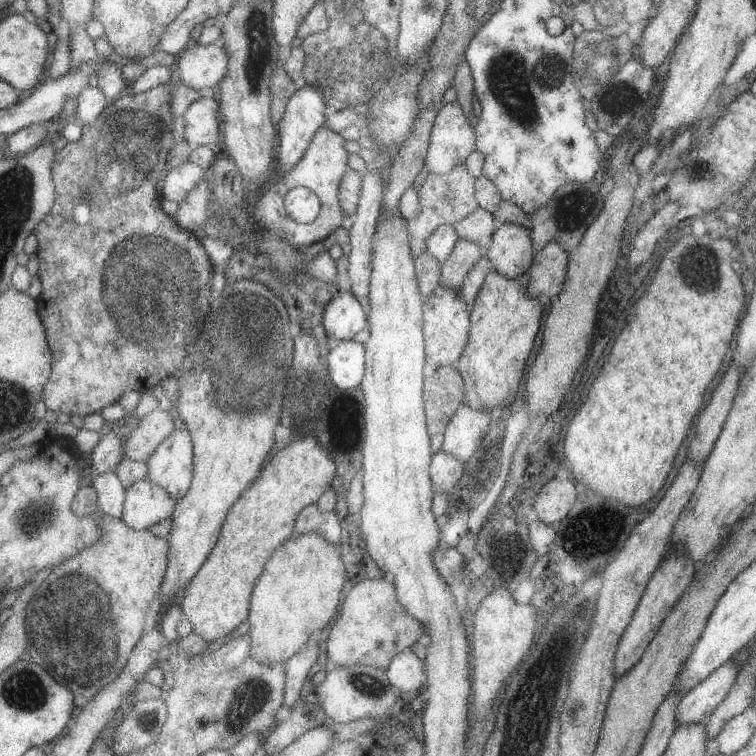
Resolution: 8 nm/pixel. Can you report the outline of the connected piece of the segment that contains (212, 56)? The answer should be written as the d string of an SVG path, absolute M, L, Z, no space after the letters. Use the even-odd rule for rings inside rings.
M219 42L209 46L193 46L177 58L177 82L191 90L209 90L223 80L227 72L227 54Z

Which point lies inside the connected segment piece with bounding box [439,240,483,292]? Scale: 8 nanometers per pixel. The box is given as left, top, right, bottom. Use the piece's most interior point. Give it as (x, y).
(462, 260)

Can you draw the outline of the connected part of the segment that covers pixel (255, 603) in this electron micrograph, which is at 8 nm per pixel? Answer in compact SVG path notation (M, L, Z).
M307 532L291 534L285 544L275 548L263 570L265 572L257 578L249 598L247 634L251 636L251 656L259 664L287 662L307 646L307 640L315 630L323 632L337 614L347 568L335 544L325 540L319 532Z

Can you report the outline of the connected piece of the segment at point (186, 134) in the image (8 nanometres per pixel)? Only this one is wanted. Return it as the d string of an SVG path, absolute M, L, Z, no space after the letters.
M201 96L195 102L187 106L187 110L181 114L183 118L183 142L189 144L189 148L197 146L219 146L219 118L217 118L217 100Z

